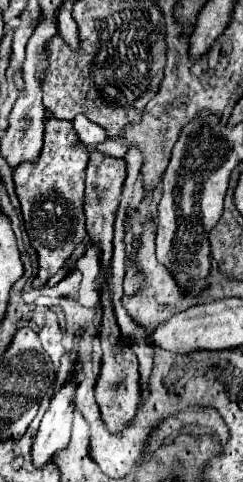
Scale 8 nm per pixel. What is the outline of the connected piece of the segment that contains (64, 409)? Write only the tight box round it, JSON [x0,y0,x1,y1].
[33,374,77,466]

